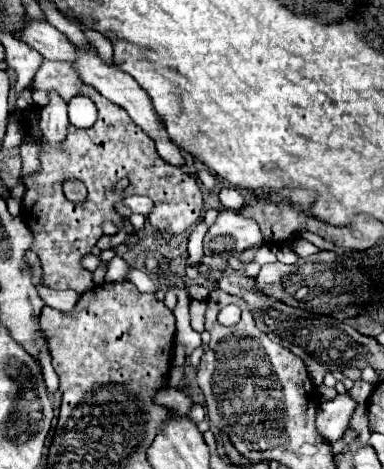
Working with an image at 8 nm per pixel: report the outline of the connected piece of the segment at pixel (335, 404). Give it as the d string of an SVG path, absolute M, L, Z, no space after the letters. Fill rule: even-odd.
M339 394L335 400L323 402L321 406L323 408L317 412L317 430L331 444L335 444L343 436L349 420L357 408L357 402L349 394Z

